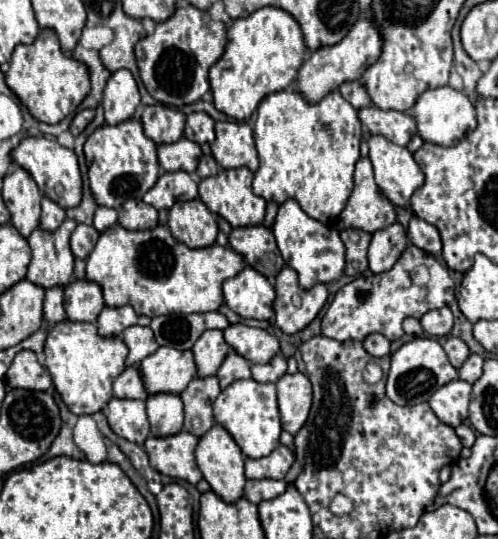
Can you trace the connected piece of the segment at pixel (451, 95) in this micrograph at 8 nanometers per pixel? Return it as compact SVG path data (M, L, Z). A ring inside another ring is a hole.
M449 85L443 87L435 87L435 89L427 89L423 95L419 95L417 103L413 105L413 117L417 121L417 129L419 135L423 137L423 141L435 143L435 145L453 145L457 143L467 131L475 129L475 107L469 101L469 97L461 91L451 89Z

